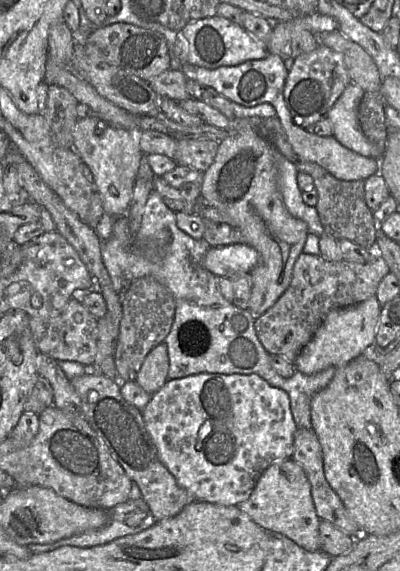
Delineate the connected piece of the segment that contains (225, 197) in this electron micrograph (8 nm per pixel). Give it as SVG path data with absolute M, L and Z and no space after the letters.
M255 132L230 133L230 135L219 144L214 162L205 172L203 172L201 183L201 198L204 205L210 205L224 214L227 217L229 224L240 230L243 236L243 244L253 247L259 253L259 261L249 273L252 280L252 286L248 310L254 318L258 318L269 308L271 308L290 285L294 264L299 255L303 252L303 248L309 233L307 224L303 220L292 216L284 204L282 194L277 184L277 166L274 159L274 151L276 151L276 149L268 141L260 137Z

